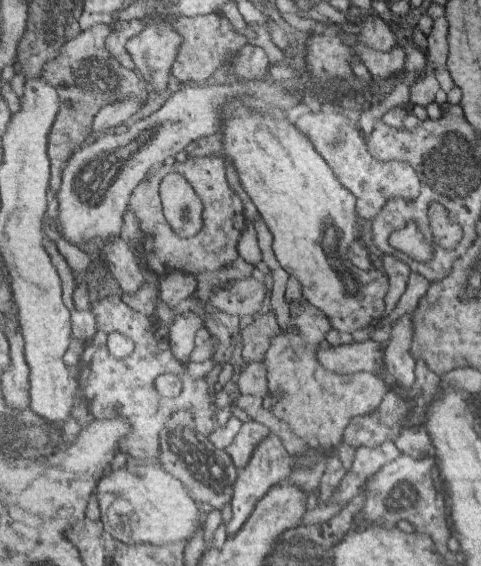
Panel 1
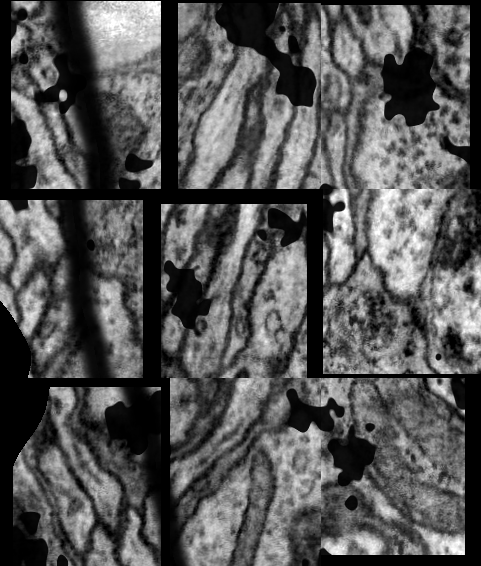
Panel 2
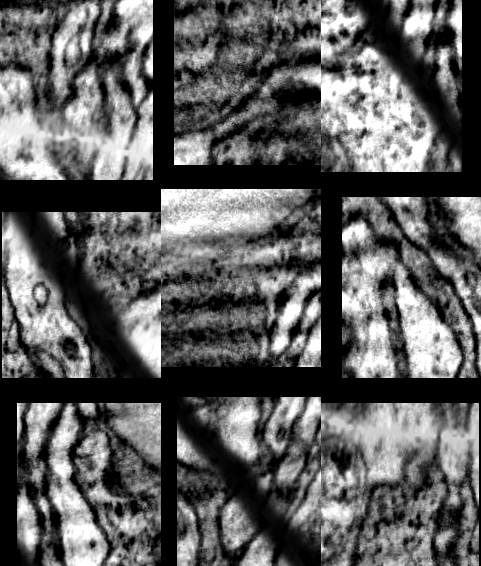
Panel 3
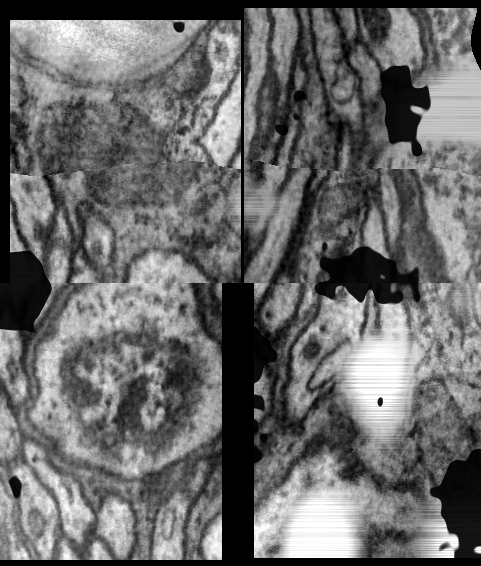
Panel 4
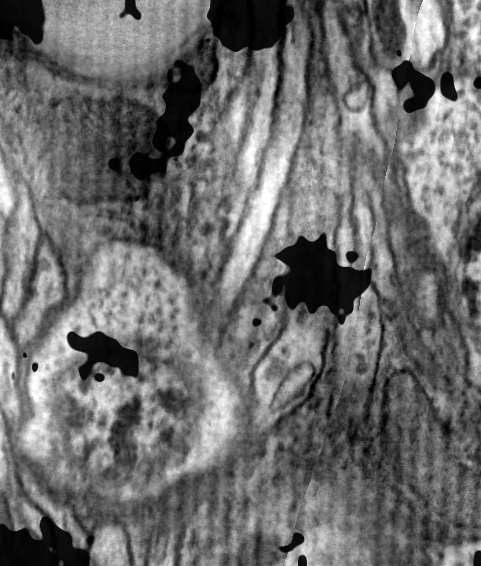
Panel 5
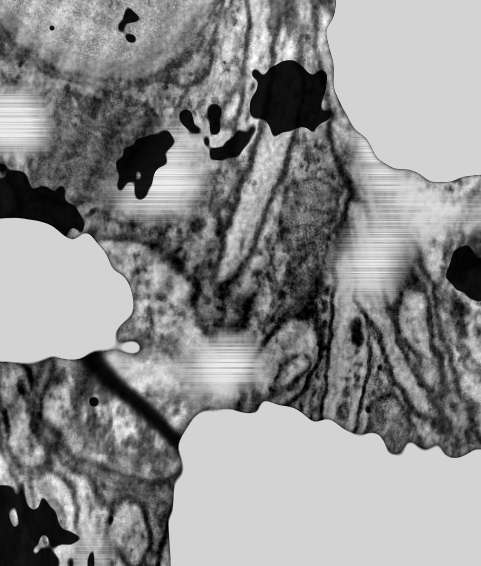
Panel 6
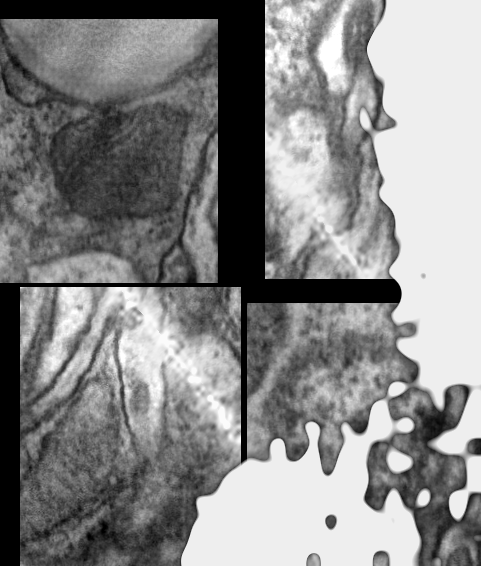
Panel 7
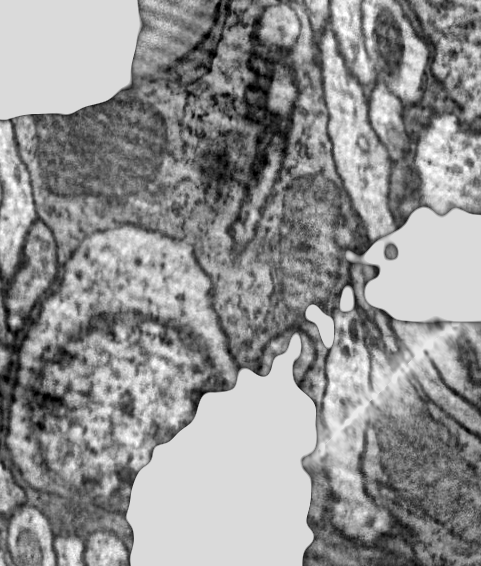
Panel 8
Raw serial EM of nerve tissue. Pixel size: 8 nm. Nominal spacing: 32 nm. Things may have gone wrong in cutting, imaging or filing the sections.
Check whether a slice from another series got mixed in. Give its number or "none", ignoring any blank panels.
1

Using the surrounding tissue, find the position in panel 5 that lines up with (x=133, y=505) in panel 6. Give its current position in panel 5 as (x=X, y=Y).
(x=114, y=534)

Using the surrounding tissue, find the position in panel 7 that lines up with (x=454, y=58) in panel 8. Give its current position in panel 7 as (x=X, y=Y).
(x=291, y=56)

